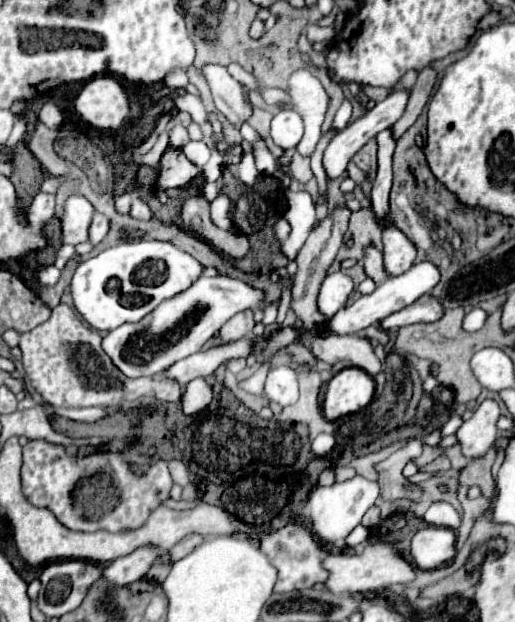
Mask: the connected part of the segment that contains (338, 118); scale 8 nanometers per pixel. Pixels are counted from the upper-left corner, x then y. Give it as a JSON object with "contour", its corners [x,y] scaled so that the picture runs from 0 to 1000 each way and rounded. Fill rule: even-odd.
{"contour":[[[670,159],[666,169],[662,169],[662,175],[654,178],[654,185],[650,185],[650,191],[647,191],[647,207],[650,207],[650,211],[666,207],[666,204],[678,198],[678,188],[682,188],[682,166],[678,166],[678,159]]]}

